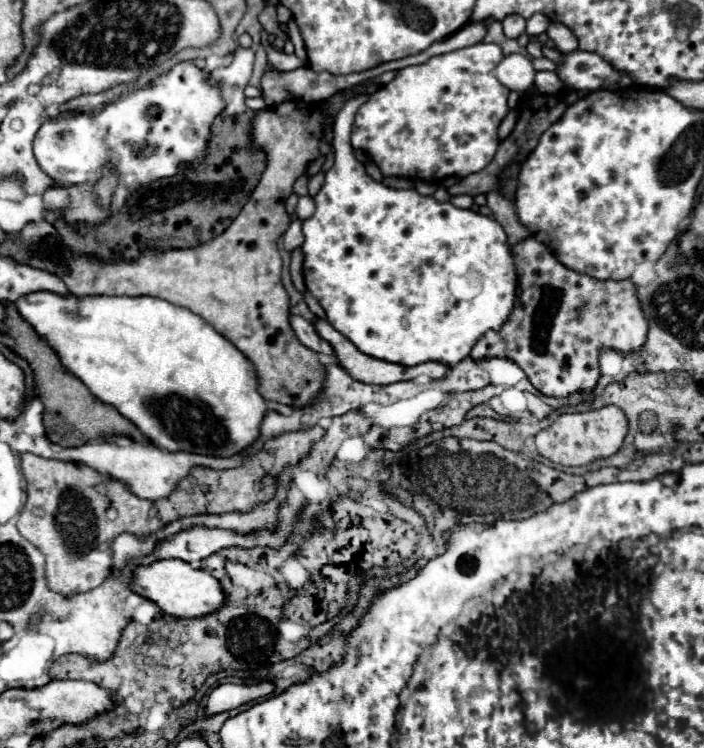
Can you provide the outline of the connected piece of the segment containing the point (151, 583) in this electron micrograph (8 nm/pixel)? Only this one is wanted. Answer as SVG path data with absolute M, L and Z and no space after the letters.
M159 560L151 566L139 566L135 570L135 582L131 590L141 594L143 598L153 600L167 616L175 618L201 618L217 612L221 604L225 604L225 592L221 592L221 584L203 568L193 568L183 560Z

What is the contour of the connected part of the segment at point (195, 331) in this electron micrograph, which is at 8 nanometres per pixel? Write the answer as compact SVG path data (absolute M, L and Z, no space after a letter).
M33 292L15 304L19 314L51 344L63 366L75 374L93 396L115 406L119 414L131 420L159 448L169 452L231 456L243 452L261 436L259 428L267 414L267 402L261 400L257 392L257 372L253 372L253 364L211 324L187 308L153 296L65 298L53 292Z

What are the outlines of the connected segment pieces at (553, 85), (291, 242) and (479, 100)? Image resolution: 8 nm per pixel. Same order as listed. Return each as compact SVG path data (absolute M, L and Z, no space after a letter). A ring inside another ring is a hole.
M537 72L537 76L535 76L535 88L543 94L557 94L561 88L563 88L563 84L561 84L561 80L557 78L557 74L555 72Z
M297 218L297 220L293 220L291 222L291 226L287 228L287 232L283 234L283 242L285 242L285 250L295 250L295 248L299 248L301 244L303 244L303 232L301 232L301 220Z
M479 42L449 54L433 56L425 64L399 70L389 84L371 94L369 100L357 110L351 132L351 140L355 138L355 148L365 150L379 166L383 176L407 176L439 184L441 178L447 176L469 176L483 170L499 148L497 128L509 112L509 88L495 76L495 68L501 60L503 52L497 48L497 44Z

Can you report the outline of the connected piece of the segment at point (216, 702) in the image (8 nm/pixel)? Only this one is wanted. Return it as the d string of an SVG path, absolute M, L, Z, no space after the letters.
M261 682L255 686L235 686L235 684L223 684L217 686L211 694L209 694L209 702L207 702L207 716L223 712L223 710L231 710L241 706L243 702L251 702L255 698L265 698L273 692L273 682Z

